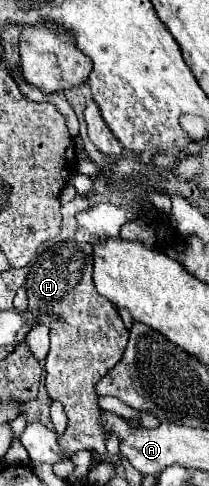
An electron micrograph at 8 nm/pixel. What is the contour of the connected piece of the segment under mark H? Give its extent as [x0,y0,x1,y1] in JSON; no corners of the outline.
[26,241,128,461]

